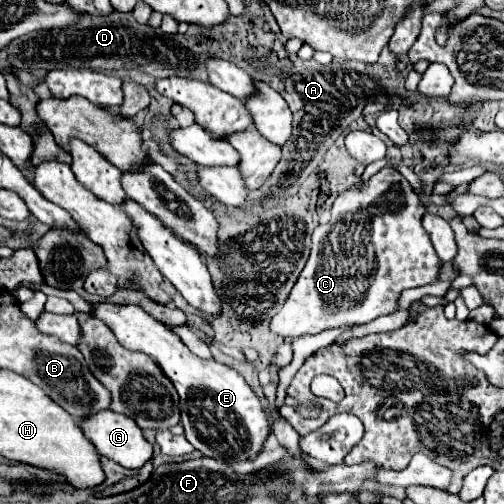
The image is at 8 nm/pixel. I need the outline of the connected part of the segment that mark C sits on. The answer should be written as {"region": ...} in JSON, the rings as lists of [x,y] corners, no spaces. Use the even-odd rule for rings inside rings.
{"region":[[[390,167],[372,175],[366,183],[352,185],[350,189],[340,193],[330,209],[330,221],[320,223],[314,229],[310,259],[302,269],[290,297],[272,317],[270,329],[282,337],[296,339],[302,335],[316,335],[326,329],[336,329],[344,325],[370,323],[374,317],[394,313],[398,309],[398,297],[404,289],[422,287],[438,281],[442,261],[436,255],[426,229],[422,227],[424,213],[426,207],[420,203],[410,183]],[[358,217],[372,217],[366,235],[358,235]]]}

